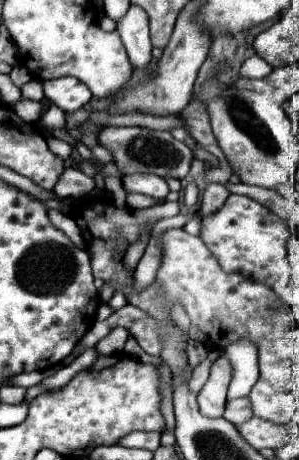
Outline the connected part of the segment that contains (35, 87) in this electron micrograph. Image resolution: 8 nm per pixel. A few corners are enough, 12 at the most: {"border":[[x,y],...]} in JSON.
{"border":[[37,78],[23,84],[21,94],[29,100],[43,100],[43,86]]}

